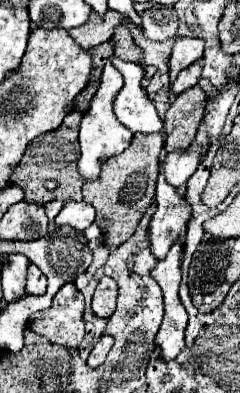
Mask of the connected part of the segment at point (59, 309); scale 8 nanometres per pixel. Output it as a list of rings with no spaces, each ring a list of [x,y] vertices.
[[[70,282],[58,290],[48,310],[36,312],[28,318],[28,328],[52,344],[78,348],[84,338],[84,296]]]

